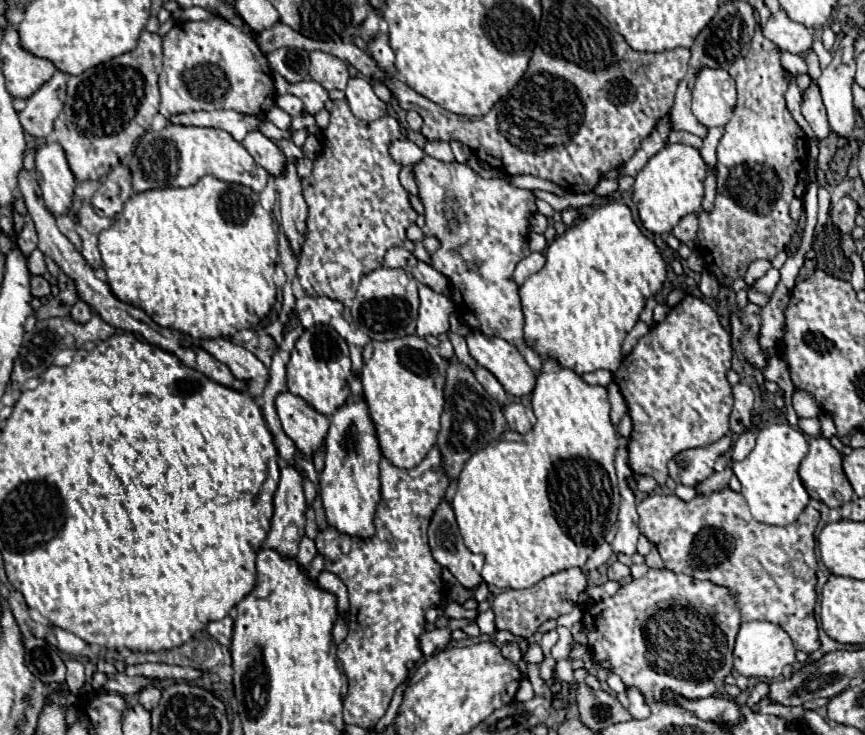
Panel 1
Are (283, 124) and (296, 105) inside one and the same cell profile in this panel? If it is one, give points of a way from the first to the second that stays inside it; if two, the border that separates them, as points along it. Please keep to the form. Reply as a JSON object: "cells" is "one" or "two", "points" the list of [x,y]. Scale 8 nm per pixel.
{"cells":"two","points":[[275,103],[280,108],[282,108],[284,112],[287,112],[291,117]]}

